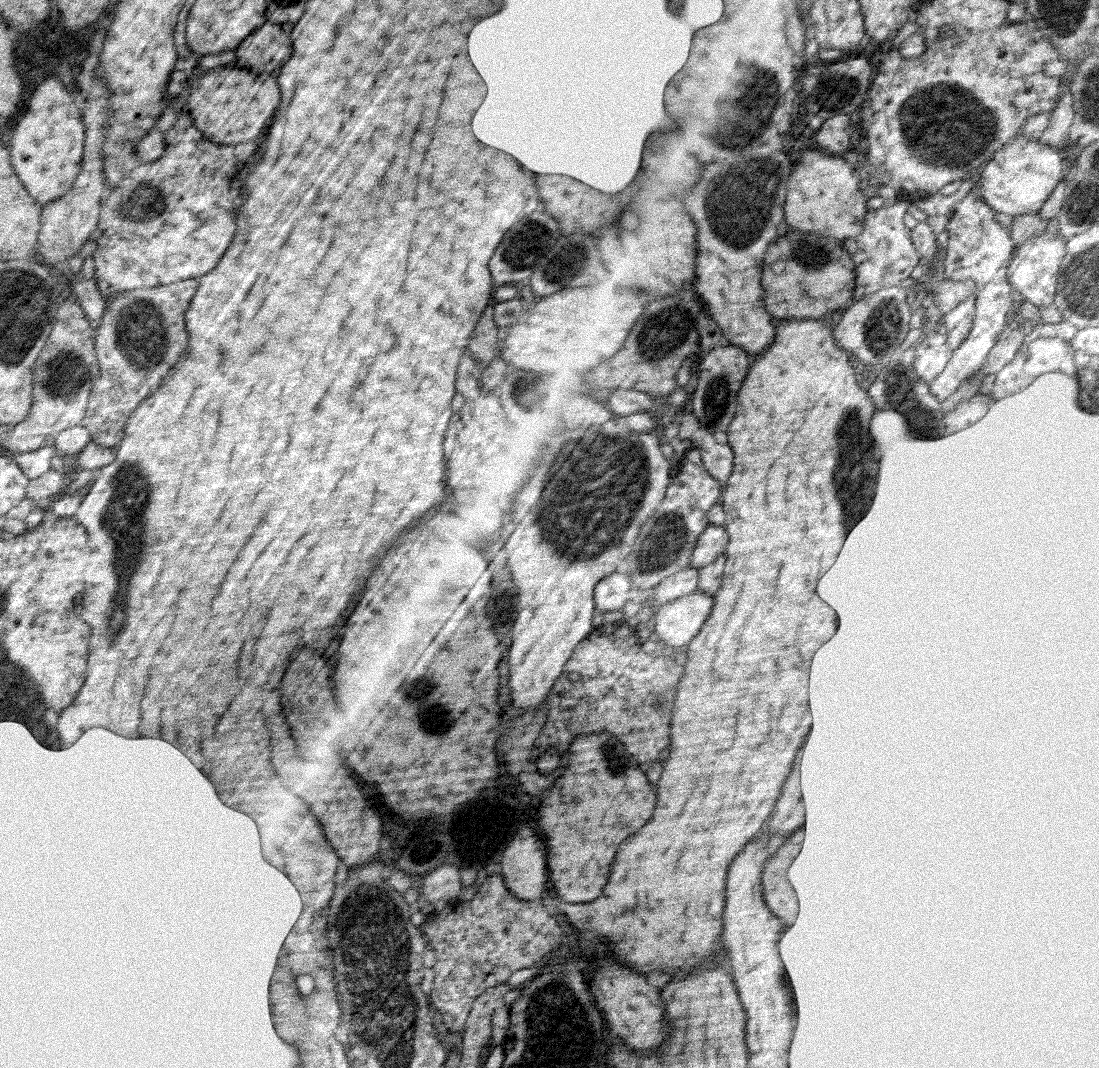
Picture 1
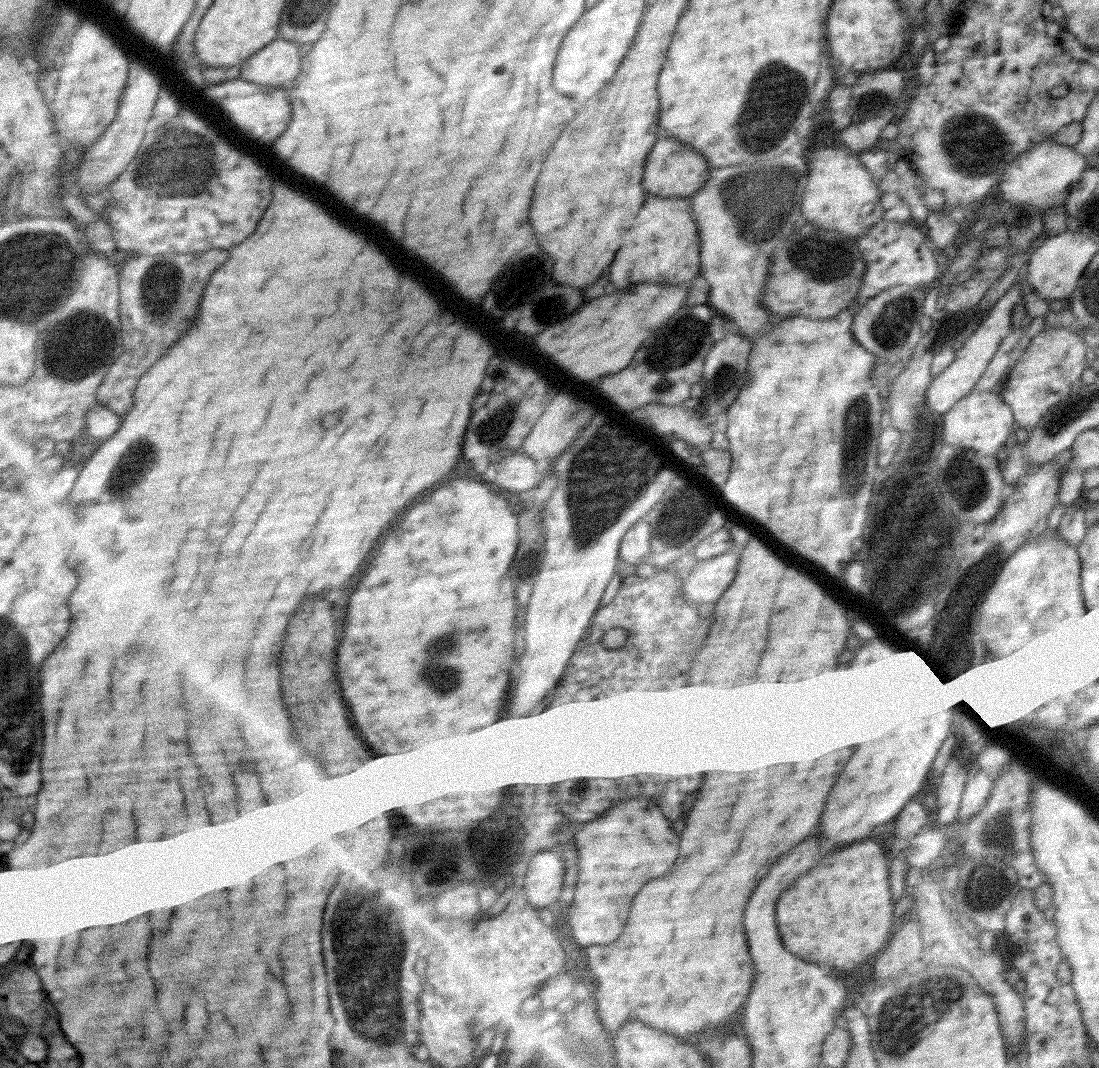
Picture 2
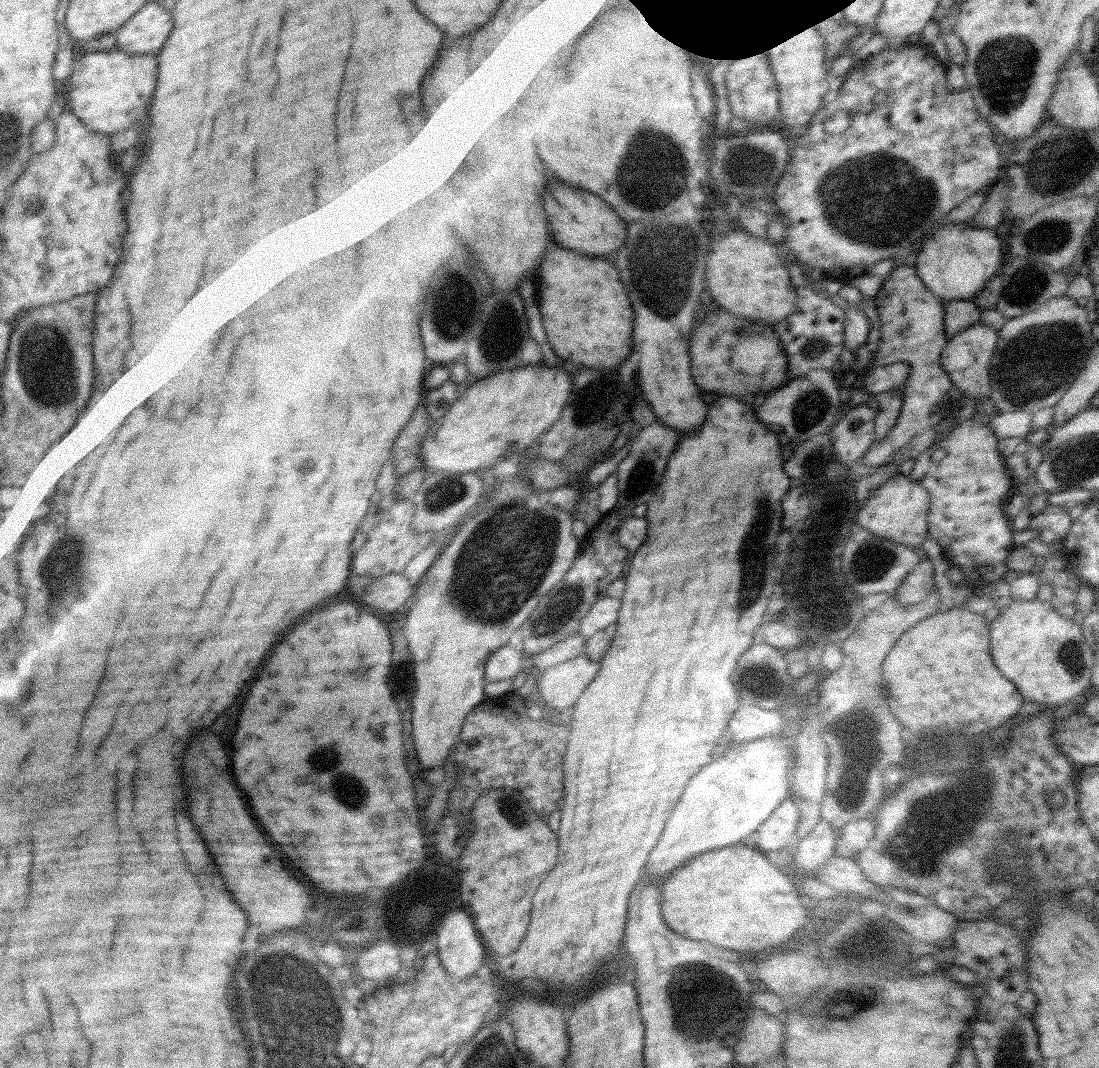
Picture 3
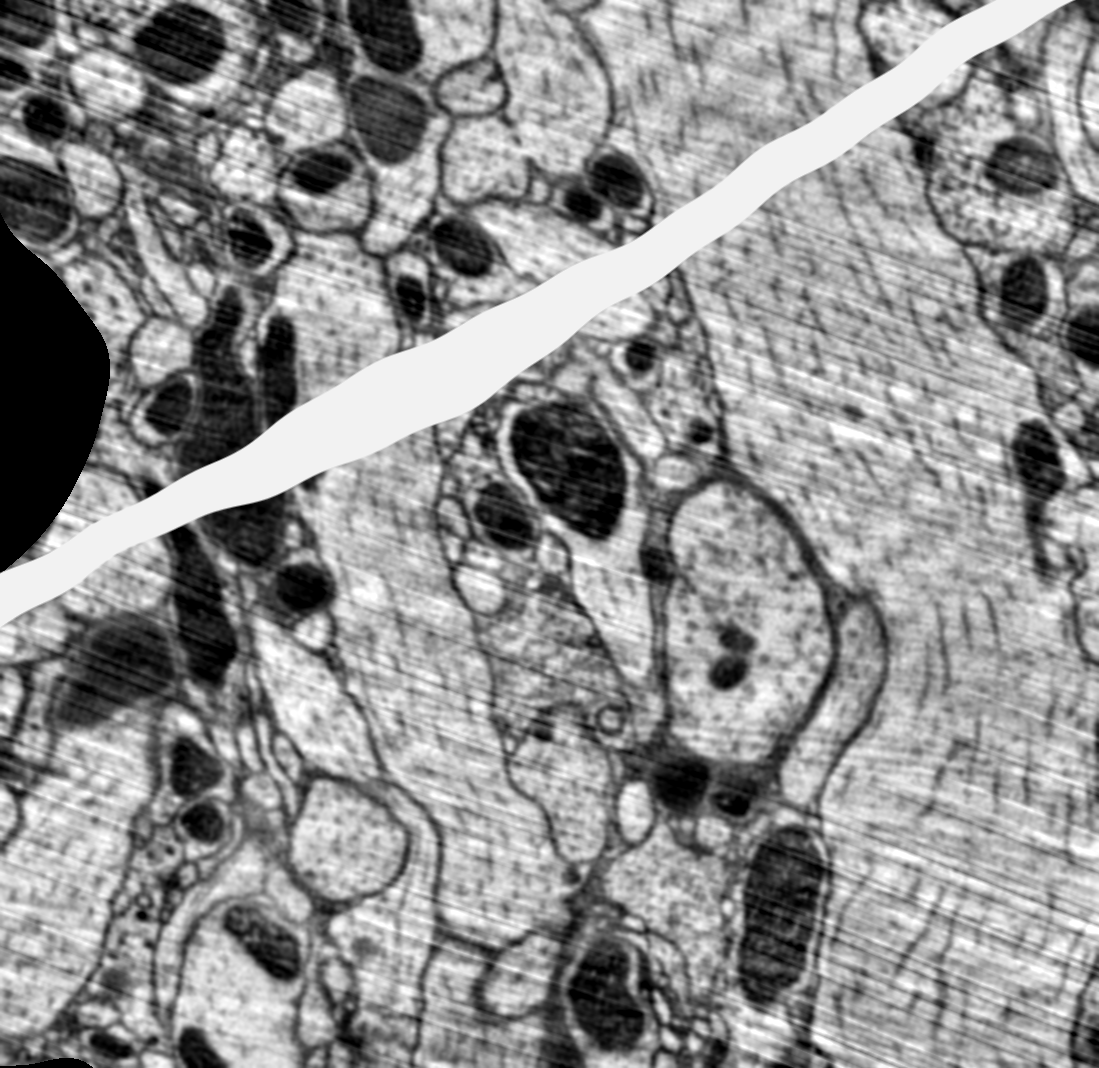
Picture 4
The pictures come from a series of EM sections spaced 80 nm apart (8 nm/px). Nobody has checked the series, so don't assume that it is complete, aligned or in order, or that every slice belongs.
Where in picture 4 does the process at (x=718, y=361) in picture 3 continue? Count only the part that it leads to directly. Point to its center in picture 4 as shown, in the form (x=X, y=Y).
(x=327, y=189)

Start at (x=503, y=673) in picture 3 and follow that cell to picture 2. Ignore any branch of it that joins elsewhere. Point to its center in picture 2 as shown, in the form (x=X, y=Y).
(x=634, y=546)

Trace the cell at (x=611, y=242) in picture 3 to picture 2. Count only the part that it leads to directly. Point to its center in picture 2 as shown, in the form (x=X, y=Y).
(x=670, y=170)

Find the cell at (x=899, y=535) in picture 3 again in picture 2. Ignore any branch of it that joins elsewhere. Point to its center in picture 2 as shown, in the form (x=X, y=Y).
(x=978, y=420)

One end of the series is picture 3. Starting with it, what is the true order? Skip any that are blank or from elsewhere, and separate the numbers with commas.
3, 1, 4, 2

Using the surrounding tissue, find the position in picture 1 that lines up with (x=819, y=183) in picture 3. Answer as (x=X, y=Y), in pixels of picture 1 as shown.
(x=894, y=108)

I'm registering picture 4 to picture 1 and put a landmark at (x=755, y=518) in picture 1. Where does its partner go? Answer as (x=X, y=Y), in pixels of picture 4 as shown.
(x=410, y=493)

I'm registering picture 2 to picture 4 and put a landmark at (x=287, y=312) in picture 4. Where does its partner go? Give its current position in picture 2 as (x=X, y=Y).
(x=849, y=402)

